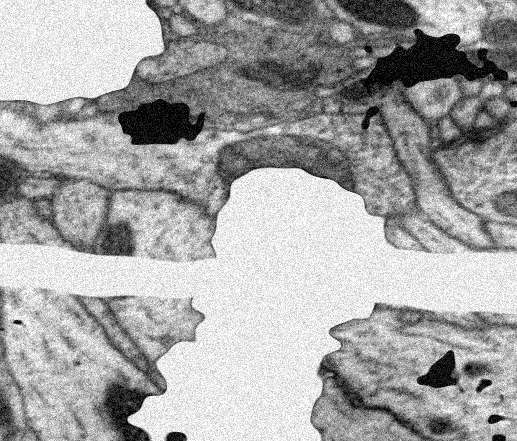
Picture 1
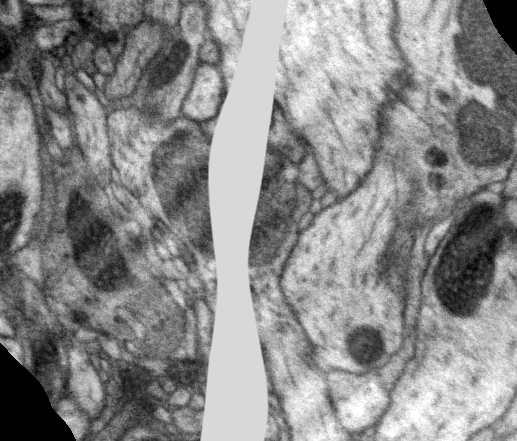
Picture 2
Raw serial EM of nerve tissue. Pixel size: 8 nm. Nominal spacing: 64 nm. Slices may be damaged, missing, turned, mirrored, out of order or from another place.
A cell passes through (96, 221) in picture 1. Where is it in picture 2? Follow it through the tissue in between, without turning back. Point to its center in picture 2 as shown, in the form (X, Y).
(355, 397)

